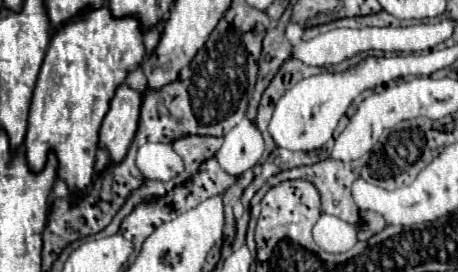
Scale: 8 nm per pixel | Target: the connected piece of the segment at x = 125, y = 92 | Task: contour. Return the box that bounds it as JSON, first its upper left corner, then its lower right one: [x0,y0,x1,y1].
[100,85,142,163]

